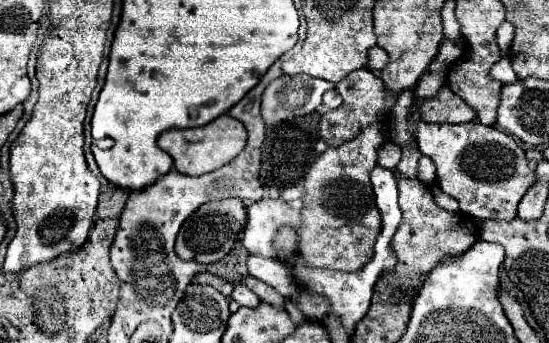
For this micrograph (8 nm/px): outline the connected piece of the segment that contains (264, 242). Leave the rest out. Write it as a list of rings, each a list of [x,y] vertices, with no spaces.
[[[280,198],[258,200],[246,208],[246,226],[242,234],[242,244],[250,254],[260,254],[264,258],[274,258],[274,236],[278,228],[288,222],[298,228],[298,210],[292,210]]]

